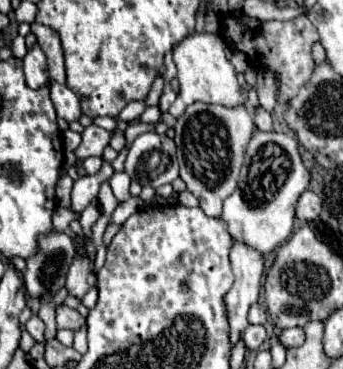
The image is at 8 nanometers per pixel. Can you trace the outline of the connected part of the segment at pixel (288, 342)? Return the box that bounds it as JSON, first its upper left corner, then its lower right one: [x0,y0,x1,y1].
[279,327,305,347]

